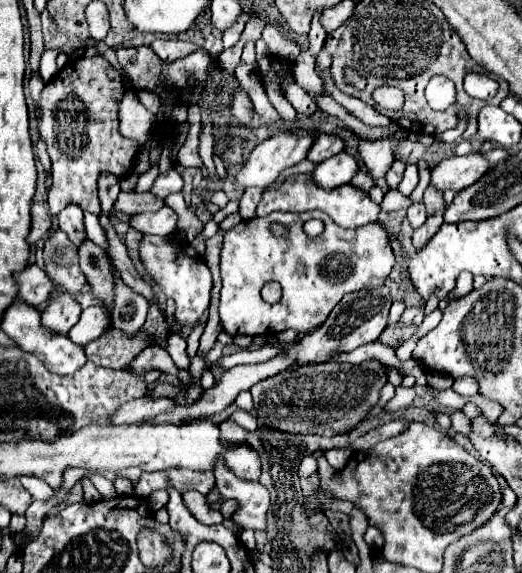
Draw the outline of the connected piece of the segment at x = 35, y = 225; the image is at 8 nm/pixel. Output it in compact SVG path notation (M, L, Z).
M41 204L31 206L31 218L33 218L31 234L29 234L27 240L29 240L29 244L37 244L41 238L47 236L47 232L53 226L53 220L51 220L51 214L47 212L47 208L41 206Z

